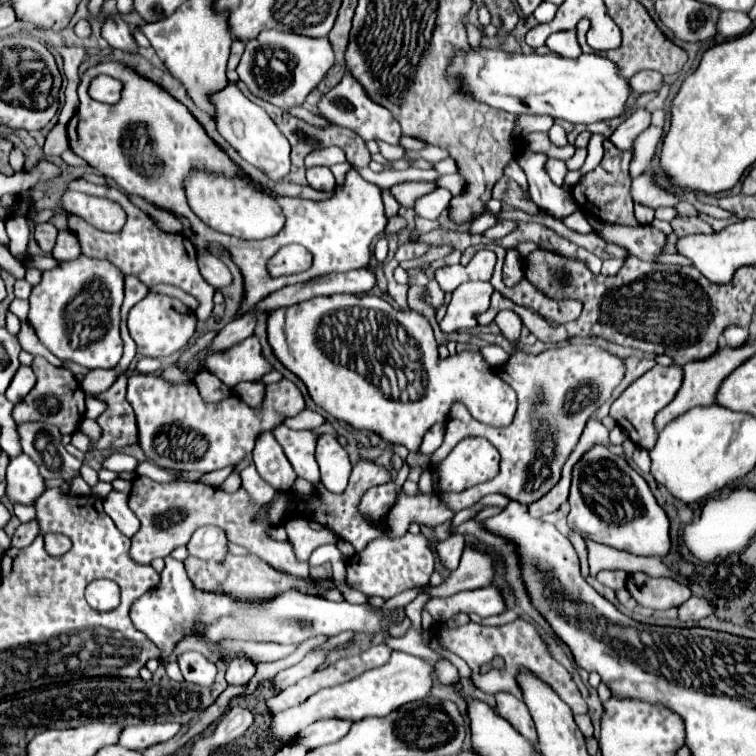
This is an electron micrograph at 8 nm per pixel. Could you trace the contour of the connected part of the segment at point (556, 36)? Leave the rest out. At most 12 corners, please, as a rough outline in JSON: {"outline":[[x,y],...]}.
{"outline":[[576,30],[554,32],[546,46],[564,58],[582,54]]}

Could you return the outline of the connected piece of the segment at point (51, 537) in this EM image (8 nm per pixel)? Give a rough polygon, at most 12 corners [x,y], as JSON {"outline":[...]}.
{"outline":[[61,534],[44,536],[45,550],[54,557],[64,555],[72,546]]}

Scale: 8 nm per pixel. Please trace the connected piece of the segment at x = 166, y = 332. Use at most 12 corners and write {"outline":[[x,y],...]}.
{"outline":[[148,292],[128,314],[136,352],[182,350],[196,328],[180,300]]}

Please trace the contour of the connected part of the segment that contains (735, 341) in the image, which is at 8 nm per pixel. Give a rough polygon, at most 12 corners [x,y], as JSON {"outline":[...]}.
{"outline":[[728,326],[722,334],[726,346],[742,346],[748,330]]}

